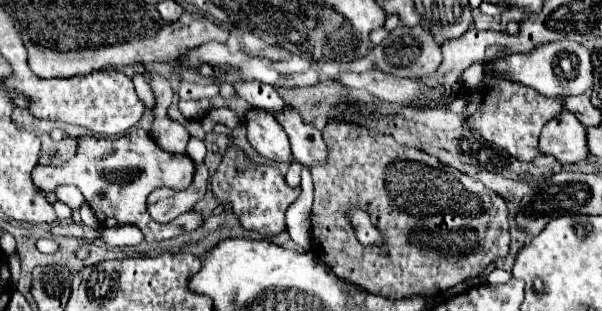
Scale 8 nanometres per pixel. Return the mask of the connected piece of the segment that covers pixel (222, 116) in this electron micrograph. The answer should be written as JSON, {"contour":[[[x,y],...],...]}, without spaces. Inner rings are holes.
{"contour":[[[219,108],[219,110],[213,110],[213,112],[209,114],[209,126],[207,126],[207,132],[211,132],[215,124],[225,124],[225,126],[235,128],[237,124],[241,124],[241,116],[237,116],[237,114],[231,112],[231,110]]]}

